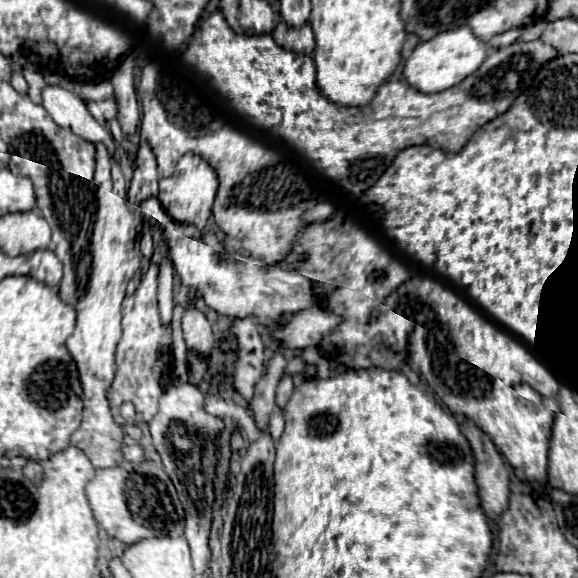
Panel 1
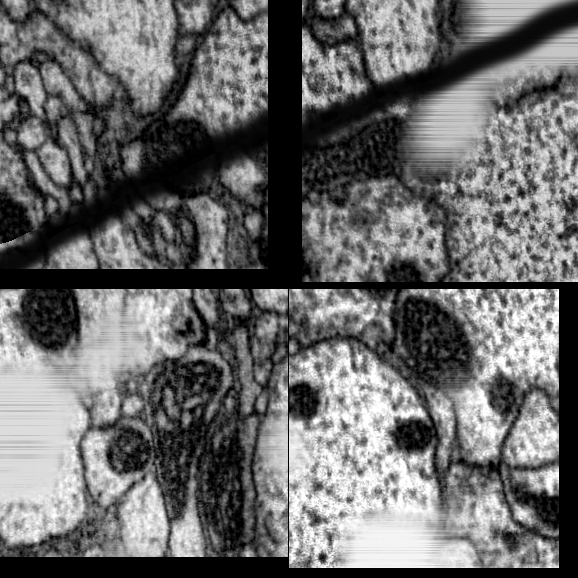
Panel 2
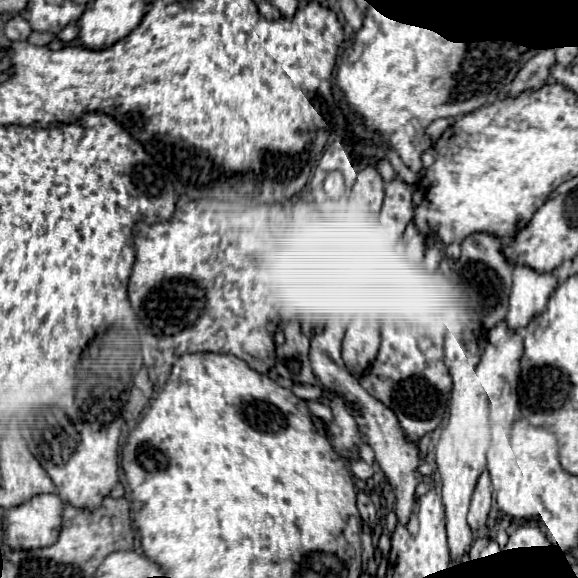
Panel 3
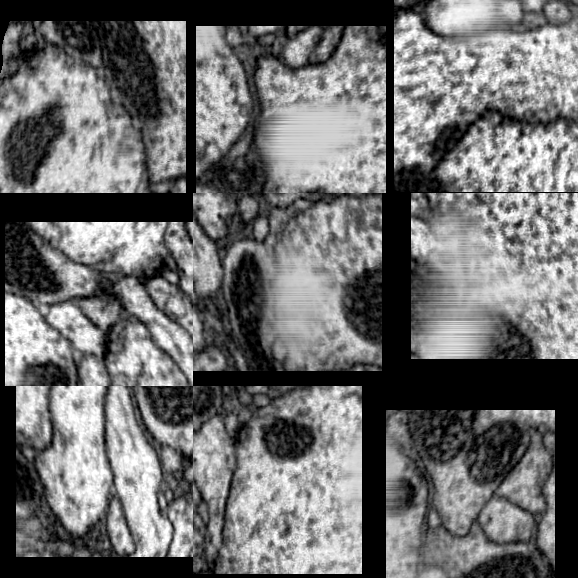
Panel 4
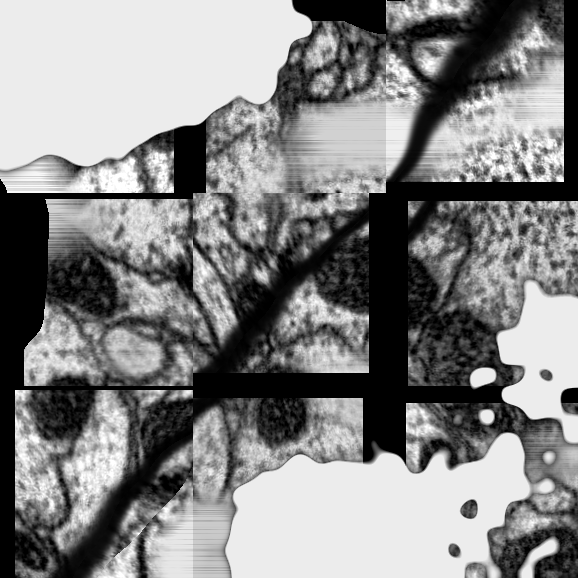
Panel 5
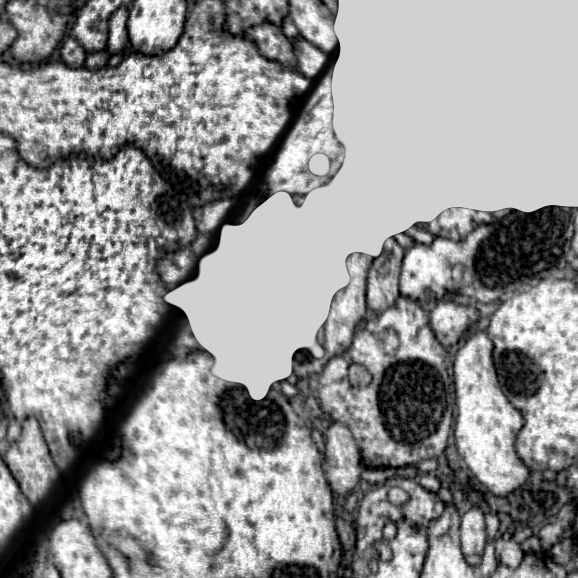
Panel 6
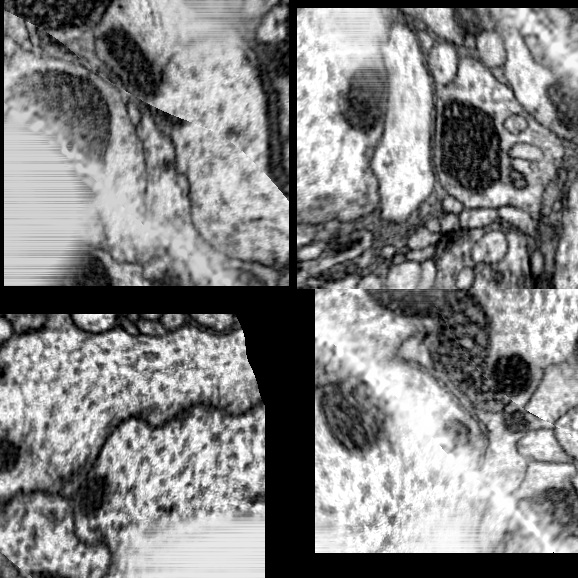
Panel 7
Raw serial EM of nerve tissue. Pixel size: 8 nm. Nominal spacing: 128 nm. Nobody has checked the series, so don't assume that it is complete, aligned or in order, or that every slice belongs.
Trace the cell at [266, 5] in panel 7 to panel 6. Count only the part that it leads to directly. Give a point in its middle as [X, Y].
[315, 23]

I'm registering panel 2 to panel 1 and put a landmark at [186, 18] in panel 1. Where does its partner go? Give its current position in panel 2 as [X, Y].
[195, 7]

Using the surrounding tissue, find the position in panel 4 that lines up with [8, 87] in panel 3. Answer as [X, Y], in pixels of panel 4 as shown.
[573, 73]

